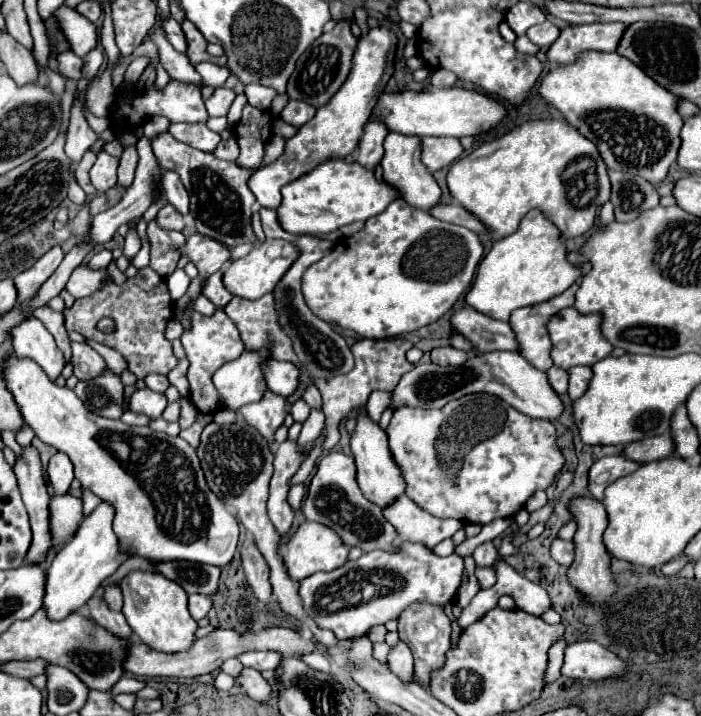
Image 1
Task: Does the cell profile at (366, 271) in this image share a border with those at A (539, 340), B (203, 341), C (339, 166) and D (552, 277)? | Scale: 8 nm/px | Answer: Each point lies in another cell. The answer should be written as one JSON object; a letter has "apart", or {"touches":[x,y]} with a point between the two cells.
{"A":"apart","B":"apart","C":{"touches":[382,211]},"D":{"touches":[474,276]}}

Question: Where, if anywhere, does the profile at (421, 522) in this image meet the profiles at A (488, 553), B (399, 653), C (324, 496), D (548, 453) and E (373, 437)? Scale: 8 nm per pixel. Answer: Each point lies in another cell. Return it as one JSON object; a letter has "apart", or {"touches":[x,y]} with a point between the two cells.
{"A":"apart","B":"apart","C":{"touches":[390,523]},"D":{"touches":[431,513]},"E":{"touches":[394,501]}}

